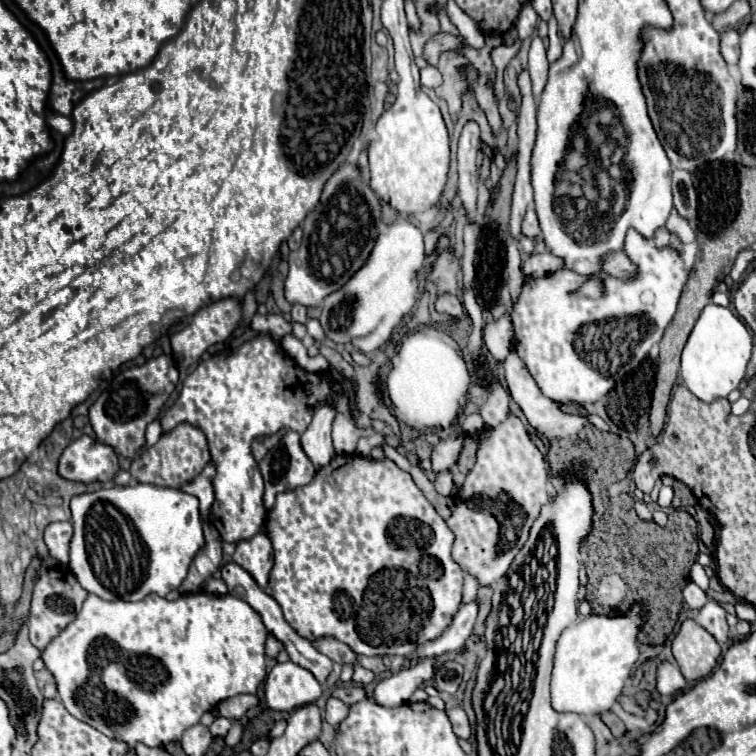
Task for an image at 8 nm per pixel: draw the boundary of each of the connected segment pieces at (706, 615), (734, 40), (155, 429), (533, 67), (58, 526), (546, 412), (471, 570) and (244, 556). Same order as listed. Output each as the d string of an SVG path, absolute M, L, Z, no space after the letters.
M706 601L706 605L696 615L696 623L702 625L708 633L712 633L718 643L724 643L730 639L726 611L722 609L722 605L718 601Z
M730 29L730 31L726 31L726 33L720 35L722 57L724 57L724 61L726 61L728 65L736 65L736 63L738 63L738 55L740 55L740 45L738 45L738 41L740 41L740 35L738 35L734 29Z
M154 419L154 421L146 427L146 445L152 447L152 445L160 439L160 435L162 435L162 425L160 425L158 419Z
M538 35L532 37L532 45L530 45L530 53L528 53L528 71L530 71L530 79L532 79L532 93L538 101L546 79L548 79L548 59L546 59L546 49L544 43Z
M58 521L50 523L44 531L44 541L48 545L50 555L60 563L68 565L68 545L72 539L72 523L70 521Z
M512 351L506 361L504 361L504 371L506 371L506 383L508 383L508 389L510 389L510 395L512 399L520 405L522 413L526 415L528 423L534 427L534 431L540 435L540 437L546 437L550 443L556 441L556 439L568 439L572 437L576 431L580 431L586 423L592 423L594 427L602 429L602 431L610 431L608 423L604 419L600 419L598 415L592 415L592 413L586 413L586 415L574 415L574 413L566 413L560 409L560 405L548 397L542 395L540 387L536 385L536 381L532 379L532 375L528 373L528 369L524 367L524 363L520 361L520 357Z
M508 415L506 421L498 423L496 427L486 427L488 437L478 441L476 451L476 463L466 475L466 481L462 485L462 495L456 499L452 507L452 515L446 519L448 527L454 533L454 547L452 555L454 561L462 567L466 575L476 577L480 587L496 583L500 577L506 575L512 559L522 549L522 545L528 539L528 531L534 523L534 519L540 513L540 507L550 499L548 495L548 471L544 457L540 449L534 445L534 441L528 435L528 429L516 415Z
M264 533L254 535L248 541L240 541L236 545L234 563L238 563L242 569L246 569L254 581L266 589L268 575L272 569L272 545L270 539Z

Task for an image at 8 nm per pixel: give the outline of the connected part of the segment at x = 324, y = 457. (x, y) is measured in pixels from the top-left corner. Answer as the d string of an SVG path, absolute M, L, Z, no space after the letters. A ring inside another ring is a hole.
M322 403L316 407L310 427L302 433L302 449L310 457L316 469L328 465L334 457L332 447L332 421L336 417L336 409L332 403Z

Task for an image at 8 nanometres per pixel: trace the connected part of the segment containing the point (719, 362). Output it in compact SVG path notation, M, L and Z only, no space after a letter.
M708 303L702 309L682 351L682 379L686 387L706 403L728 397L728 393L744 379L753 346L753 336L748 327L732 313L732 309Z

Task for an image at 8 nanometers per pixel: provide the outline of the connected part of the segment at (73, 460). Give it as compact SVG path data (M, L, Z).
M82 435L64 449L58 467L62 477L82 483L112 481L118 469L118 457L114 449L88 435Z

